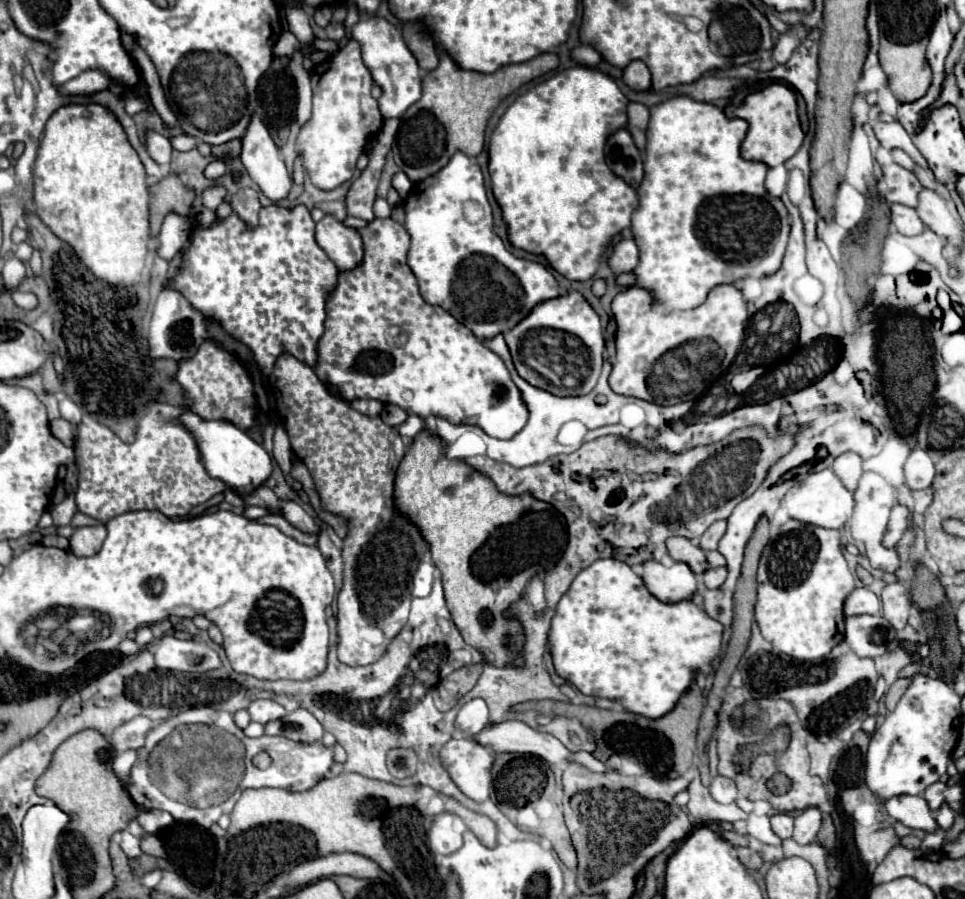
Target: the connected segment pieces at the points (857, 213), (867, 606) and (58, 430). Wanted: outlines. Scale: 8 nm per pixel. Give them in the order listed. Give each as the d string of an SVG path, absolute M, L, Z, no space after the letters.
M845 180L839 184L835 196L835 222L845 230L853 230L865 216L865 198Z
M869 588L853 590L845 600L845 616L861 616L861 614L879 614L881 598L873 594Z
M59 418L59 420L51 420L51 432L65 444L65 446L73 446L75 444L75 424Z

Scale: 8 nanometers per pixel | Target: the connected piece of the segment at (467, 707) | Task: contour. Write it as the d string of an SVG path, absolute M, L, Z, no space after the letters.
M473 698L459 708L455 718L455 730L461 736L475 736L487 726L487 722L487 704L481 698Z

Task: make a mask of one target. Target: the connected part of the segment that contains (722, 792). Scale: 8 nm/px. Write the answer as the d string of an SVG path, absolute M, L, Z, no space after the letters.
M715 776L709 790L711 790L713 798L721 804L731 804L731 802L737 800L737 788L735 788L735 782L731 778Z

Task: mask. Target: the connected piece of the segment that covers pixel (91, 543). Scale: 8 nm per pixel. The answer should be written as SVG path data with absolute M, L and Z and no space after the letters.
M105 524L75 528L71 536L71 552L77 556L95 556L103 546L105 536L107 536Z

